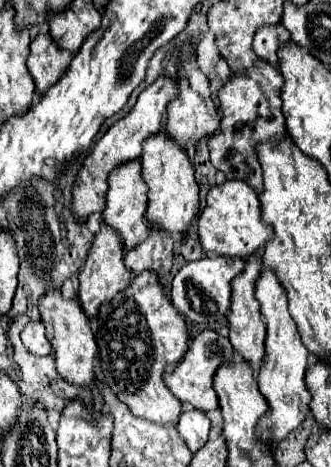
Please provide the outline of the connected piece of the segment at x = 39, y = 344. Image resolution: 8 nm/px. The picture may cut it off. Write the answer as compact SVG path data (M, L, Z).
M28 323L28 325L24 327L24 331L22 331L20 337L22 337L24 347L26 347L30 353L34 353L34 355L38 355L38 357L46 357L46 355L52 353L52 347L50 347L50 343L48 343L48 339L46 339L46 335L44 335L42 323Z

